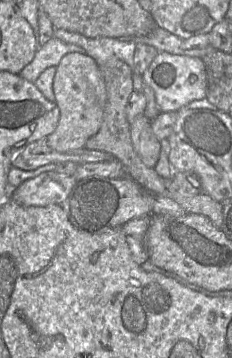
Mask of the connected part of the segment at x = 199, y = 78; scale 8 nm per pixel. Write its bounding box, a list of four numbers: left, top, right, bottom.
[143,52,207,112]

